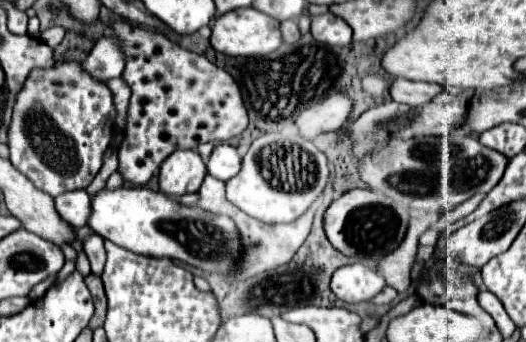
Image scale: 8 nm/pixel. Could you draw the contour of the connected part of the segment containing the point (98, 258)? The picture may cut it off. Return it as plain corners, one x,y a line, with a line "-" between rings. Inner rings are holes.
91,233
83,239
83,251
87,253
91,261
91,273
101,275
103,265
105,265
105,249
103,249
103,239
97,233

